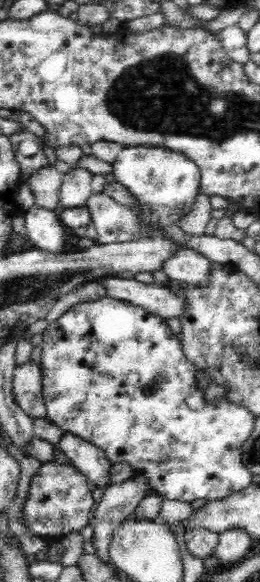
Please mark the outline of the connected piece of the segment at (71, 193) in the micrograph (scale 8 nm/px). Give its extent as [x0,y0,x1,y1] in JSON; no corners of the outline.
[59,166,93,208]

